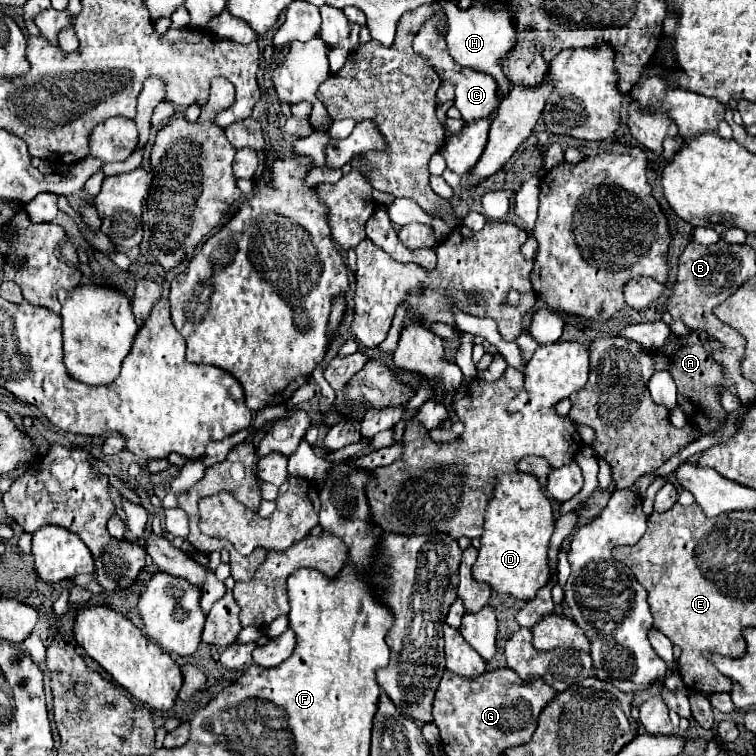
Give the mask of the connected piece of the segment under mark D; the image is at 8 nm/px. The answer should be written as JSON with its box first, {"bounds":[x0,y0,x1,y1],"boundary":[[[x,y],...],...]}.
{"bounds":[471,474,555,600],"boundary":[[[499,474],[495,478],[493,496],[483,514],[483,534],[479,556],[471,568],[477,582],[485,582],[491,590],[511,594],[519,600],[531,600],[539,588],[549,582],[547,546],[555,530],[551,502],[531,474]]]}

